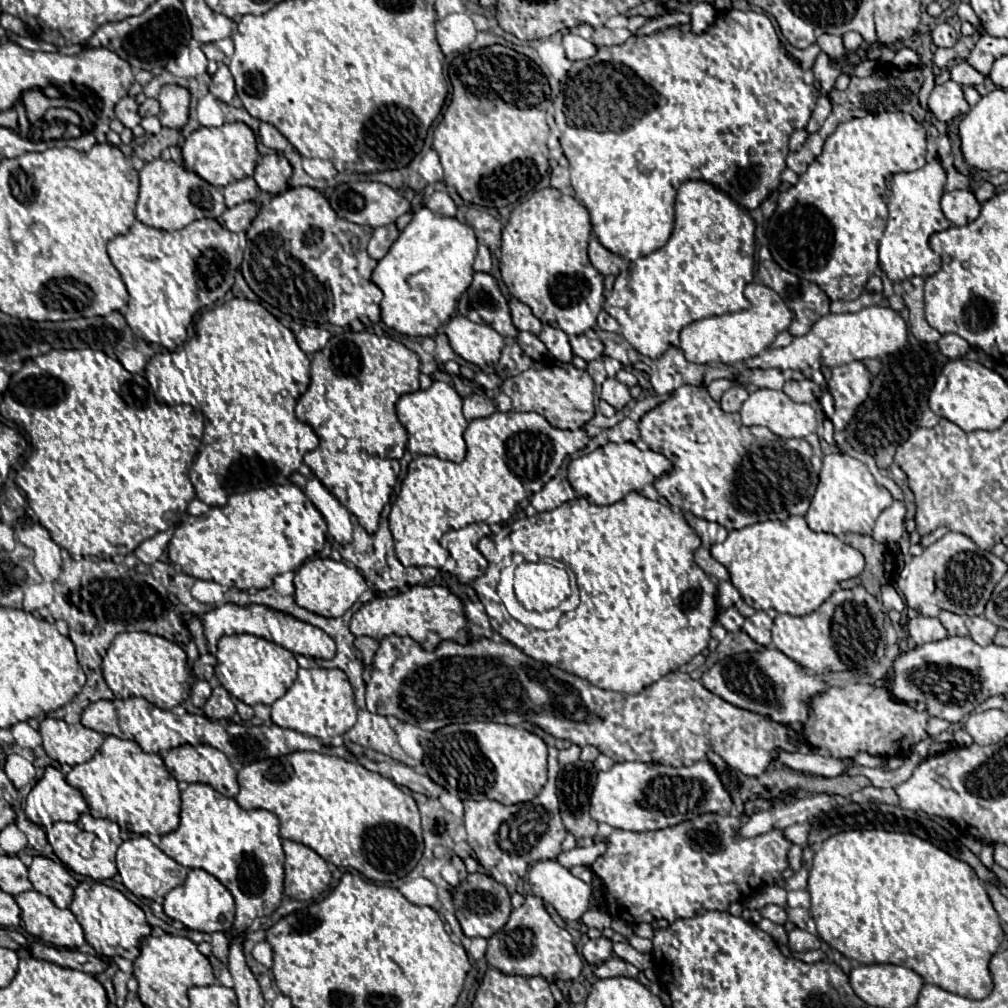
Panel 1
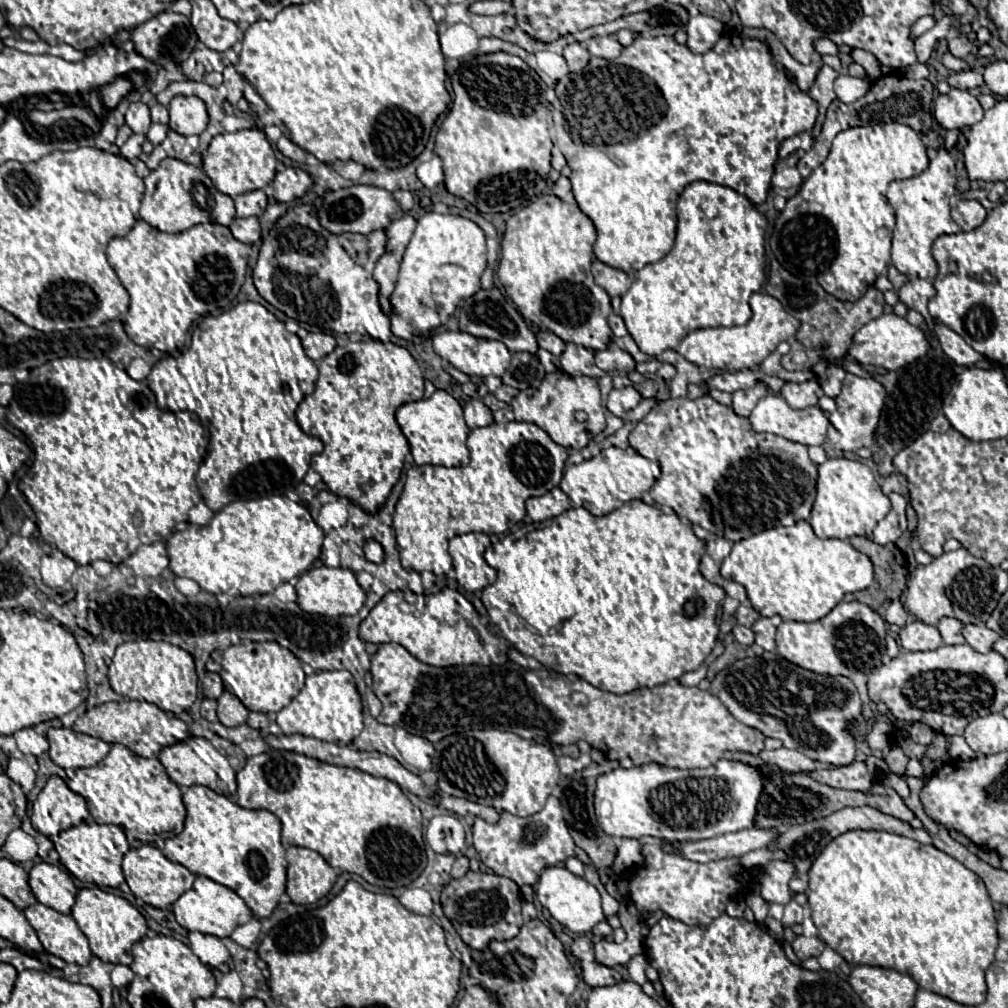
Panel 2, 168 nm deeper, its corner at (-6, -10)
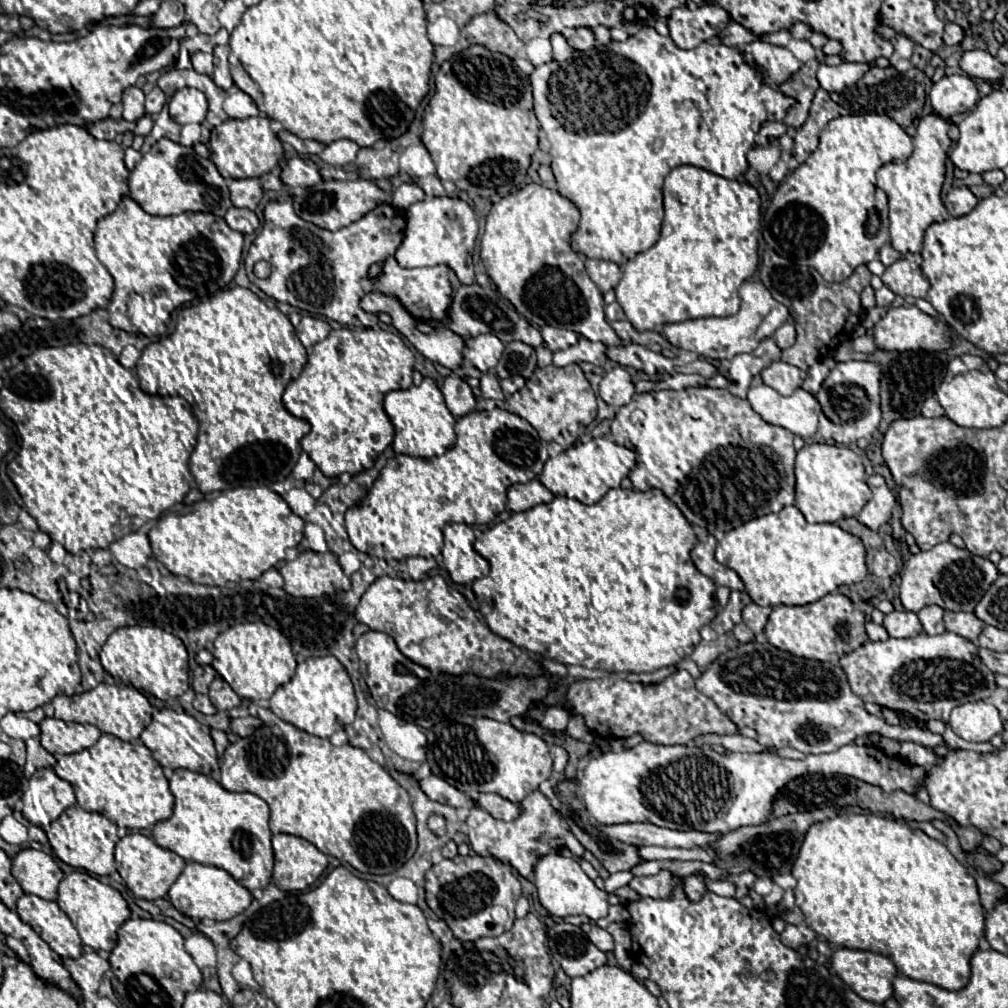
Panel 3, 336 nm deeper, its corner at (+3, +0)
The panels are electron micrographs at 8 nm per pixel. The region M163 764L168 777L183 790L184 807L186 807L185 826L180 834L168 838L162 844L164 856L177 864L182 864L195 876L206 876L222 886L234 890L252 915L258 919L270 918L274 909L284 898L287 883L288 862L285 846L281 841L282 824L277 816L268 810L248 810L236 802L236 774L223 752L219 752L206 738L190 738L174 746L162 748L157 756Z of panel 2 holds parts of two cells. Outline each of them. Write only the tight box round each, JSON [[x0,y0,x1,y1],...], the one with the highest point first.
[[157,737,237,800],[161,785,288,918]]

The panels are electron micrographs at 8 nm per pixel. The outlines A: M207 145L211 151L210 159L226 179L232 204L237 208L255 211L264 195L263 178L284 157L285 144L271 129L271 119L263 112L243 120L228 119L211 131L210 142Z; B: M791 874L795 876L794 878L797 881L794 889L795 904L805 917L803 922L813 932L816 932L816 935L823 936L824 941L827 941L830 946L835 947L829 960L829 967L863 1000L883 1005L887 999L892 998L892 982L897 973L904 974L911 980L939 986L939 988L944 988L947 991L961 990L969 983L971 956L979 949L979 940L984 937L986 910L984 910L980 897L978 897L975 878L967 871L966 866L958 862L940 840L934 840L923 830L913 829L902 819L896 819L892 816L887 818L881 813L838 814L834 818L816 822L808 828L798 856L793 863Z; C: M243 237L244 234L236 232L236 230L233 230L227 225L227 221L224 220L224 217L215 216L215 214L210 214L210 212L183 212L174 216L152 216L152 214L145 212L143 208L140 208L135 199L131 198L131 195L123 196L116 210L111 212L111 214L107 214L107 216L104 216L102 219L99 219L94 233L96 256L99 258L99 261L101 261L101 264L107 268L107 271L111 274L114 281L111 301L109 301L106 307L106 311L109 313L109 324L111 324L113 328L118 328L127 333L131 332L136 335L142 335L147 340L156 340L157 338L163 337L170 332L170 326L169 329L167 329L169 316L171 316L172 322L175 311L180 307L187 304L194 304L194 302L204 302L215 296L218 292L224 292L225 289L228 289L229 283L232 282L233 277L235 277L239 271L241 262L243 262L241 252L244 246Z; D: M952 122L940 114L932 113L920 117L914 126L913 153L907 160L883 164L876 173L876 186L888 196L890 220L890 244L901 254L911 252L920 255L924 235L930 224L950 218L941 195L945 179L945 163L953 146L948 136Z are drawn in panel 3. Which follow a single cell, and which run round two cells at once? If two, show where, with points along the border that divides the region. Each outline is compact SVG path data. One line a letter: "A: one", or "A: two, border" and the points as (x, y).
A: two, border (262, 178), (228, 177), (226, 179)
B: two, border (835, 948), (843, 946), (875, 951), (884, 955), (896, 967), (898, 972)
C: one
D: one

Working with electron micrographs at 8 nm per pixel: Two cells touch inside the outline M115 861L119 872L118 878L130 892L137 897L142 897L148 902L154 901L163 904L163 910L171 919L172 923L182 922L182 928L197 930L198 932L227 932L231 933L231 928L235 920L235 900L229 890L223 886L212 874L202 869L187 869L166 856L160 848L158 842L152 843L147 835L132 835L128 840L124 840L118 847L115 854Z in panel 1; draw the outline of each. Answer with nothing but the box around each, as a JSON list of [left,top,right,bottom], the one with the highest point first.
[[115,835,189,905],[163,869,235,932]]

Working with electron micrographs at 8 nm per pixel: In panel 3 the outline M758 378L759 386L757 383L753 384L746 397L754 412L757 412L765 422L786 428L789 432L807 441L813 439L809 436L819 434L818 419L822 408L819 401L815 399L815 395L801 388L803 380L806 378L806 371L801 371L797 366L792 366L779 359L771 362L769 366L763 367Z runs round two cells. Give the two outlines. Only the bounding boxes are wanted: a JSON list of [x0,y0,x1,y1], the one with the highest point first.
[[759,360,806,396],[746,382,822,441]]

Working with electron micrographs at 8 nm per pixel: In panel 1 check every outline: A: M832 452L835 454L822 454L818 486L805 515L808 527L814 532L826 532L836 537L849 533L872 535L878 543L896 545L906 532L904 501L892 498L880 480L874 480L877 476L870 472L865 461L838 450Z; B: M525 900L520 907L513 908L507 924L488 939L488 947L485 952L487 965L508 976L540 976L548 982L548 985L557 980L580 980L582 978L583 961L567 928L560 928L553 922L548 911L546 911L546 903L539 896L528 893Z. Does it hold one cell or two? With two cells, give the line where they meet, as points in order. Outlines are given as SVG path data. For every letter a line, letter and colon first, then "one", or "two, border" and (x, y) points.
A: two, border (894, 499), (877, 516), (871, 534)
B: one

